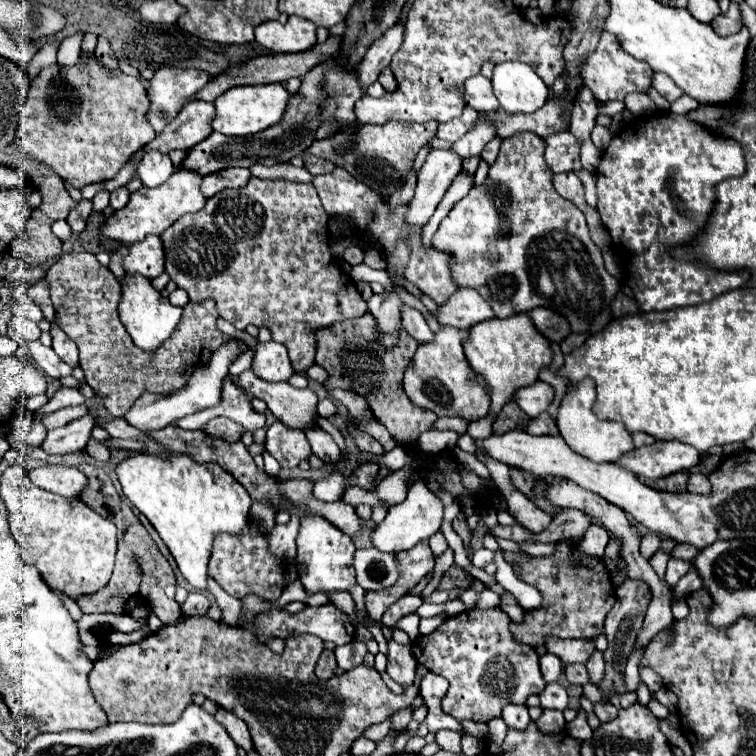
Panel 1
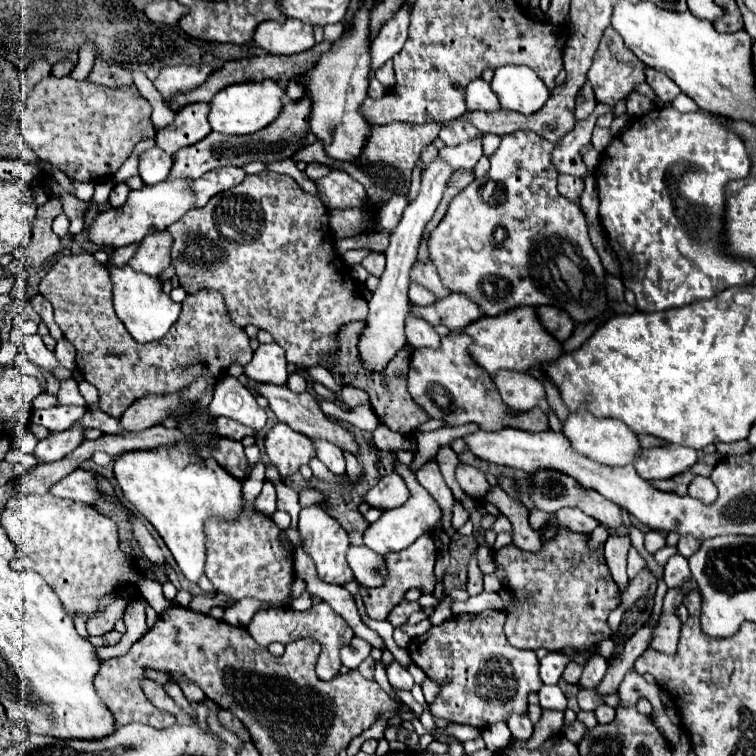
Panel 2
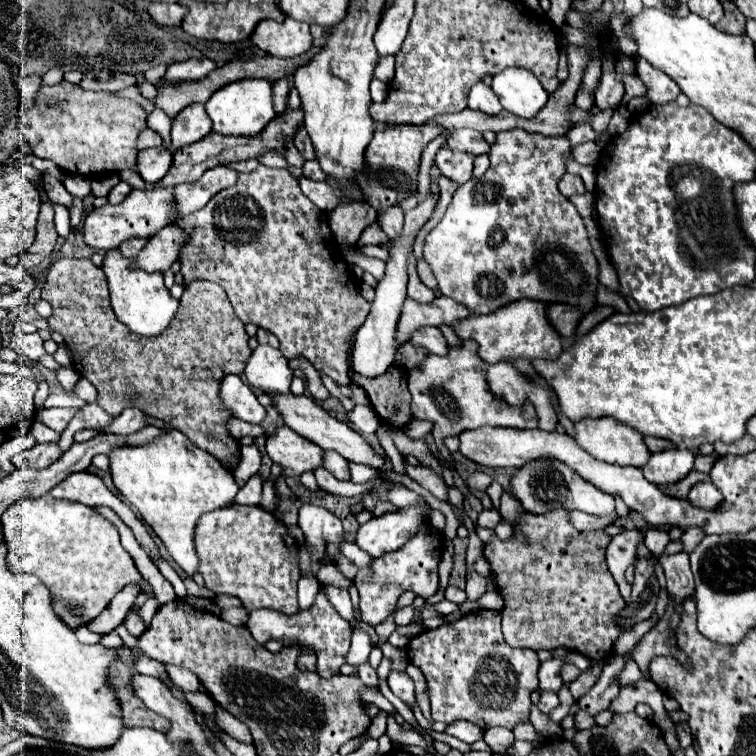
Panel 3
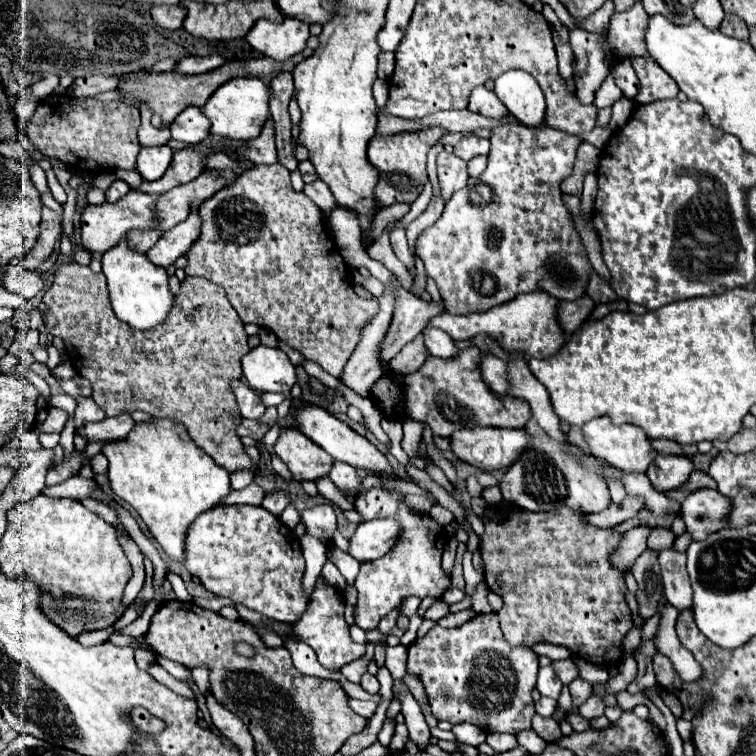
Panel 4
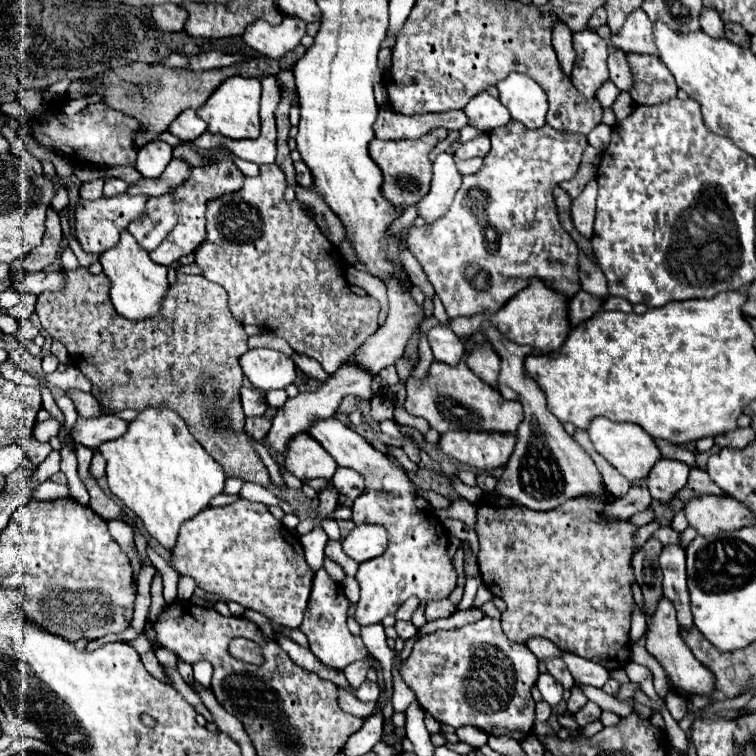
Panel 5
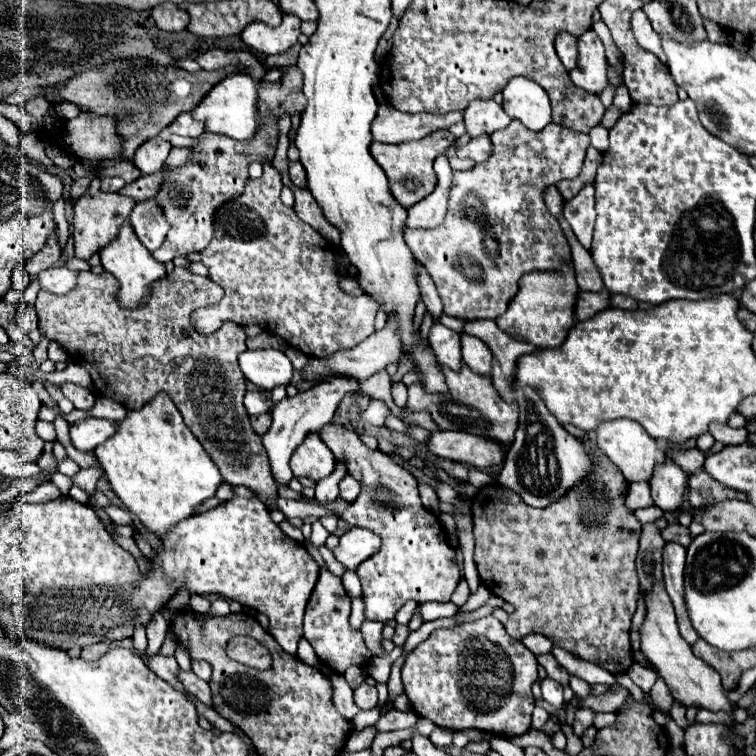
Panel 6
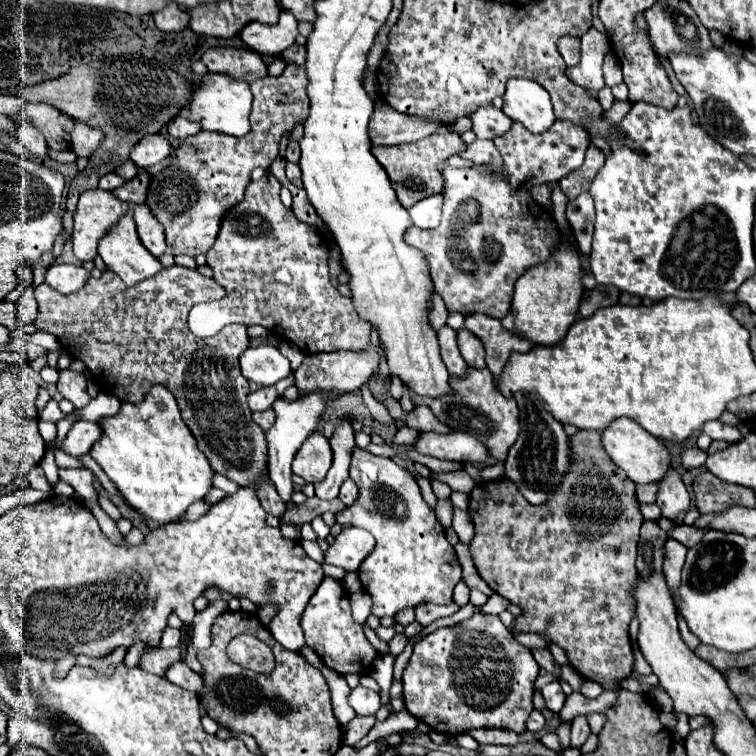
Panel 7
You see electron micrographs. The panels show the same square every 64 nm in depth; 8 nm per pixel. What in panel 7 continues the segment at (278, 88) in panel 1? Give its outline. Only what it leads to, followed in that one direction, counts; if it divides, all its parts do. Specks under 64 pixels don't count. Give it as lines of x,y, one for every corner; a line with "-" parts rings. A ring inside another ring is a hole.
206,74
198,80
192,90
192,100
188,104
188,120
200,122
202,130
222,132
230,136
244,136
250,132
250,108
252,108
252,92
250,86
242,80
232,80
224,74

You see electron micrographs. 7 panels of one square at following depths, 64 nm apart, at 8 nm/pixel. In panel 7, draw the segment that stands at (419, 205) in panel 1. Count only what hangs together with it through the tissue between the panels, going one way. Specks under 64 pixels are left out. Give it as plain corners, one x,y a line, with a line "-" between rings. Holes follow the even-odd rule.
310,394
304,398
298,398
294,402
286,402
282,398
276,400
276,404
272,406
276,412
276,422
274,426
266,432
268,438
268,470
270,470
270,480
276,486
276,492
280,494
284,504
292,504
292,492
294,492
294,484
292,484
292,458
296,454
296,450
300,448
300,444
316,430
318,420
322,418
322,412
326,410
328,400
324,400
322,394

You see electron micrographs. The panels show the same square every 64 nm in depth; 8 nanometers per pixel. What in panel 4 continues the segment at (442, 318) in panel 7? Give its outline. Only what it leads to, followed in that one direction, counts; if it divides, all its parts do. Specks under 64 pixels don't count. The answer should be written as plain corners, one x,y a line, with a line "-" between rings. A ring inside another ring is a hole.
392,228
390,232
390,242
392,242
392,250
398,256
398,260
408,268
414,270
414,254
408,248
408,240
406,240
406,232
402,228

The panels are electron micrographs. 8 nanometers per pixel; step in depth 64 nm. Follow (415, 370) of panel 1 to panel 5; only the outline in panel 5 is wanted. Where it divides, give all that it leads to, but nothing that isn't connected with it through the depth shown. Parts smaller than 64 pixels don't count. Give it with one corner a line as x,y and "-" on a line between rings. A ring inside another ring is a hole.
466,356
460,360
458,366
432,362
428,376
422,380
408,378
406,388
408,388
408,398
406,398
404,408
412,416
426,418
428,424
440,434
448,430
478,430
478,432
512,434
516,432
520,420
524,418
520,404
506,402
498,390
488,386
468,368

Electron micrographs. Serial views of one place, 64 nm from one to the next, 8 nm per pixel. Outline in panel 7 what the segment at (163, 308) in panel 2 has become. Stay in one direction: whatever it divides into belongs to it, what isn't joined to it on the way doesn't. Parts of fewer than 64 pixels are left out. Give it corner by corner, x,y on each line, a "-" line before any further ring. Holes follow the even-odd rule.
126,212
106,232
106,236
98,242
98,254
108,270
116,272
126,286
152,278
162,268
158,258
154,258
140,242
132,212

